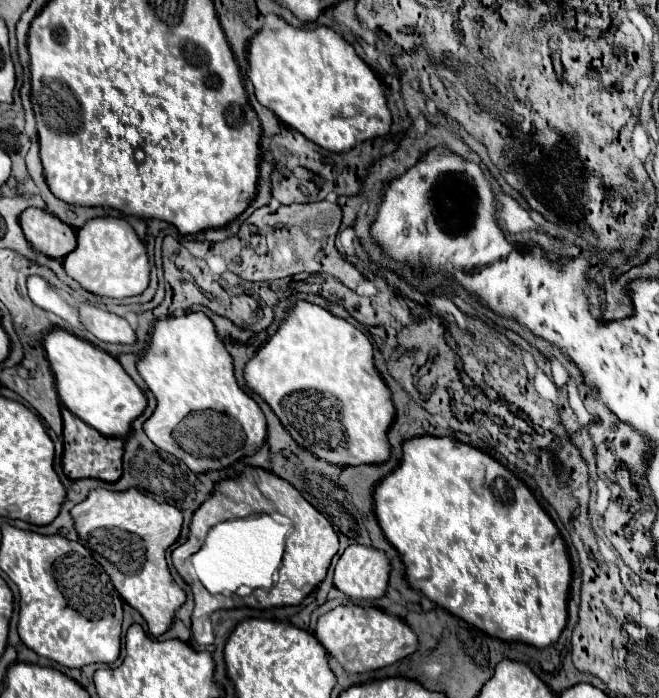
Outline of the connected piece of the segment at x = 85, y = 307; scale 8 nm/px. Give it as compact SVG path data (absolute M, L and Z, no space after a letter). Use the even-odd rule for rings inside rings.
M81 304L79 306L81 324L97 336L101 342L113 342L113 344L133 344L135 332L129 326L129 322L117 314L105 312L93 304Z

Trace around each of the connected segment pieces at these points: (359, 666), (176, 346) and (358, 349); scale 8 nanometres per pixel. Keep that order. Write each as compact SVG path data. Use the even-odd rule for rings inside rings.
M353 604L337 606L335 610L323 614L317 622L315 636L347 672L379 670L417 650L417 636L403 620L377 608L363 608Z
M203 312L157 320L149 346L137 360L137 372L157 400L153 414L143 424L147 438L157 448L185 460L193 472L227 468L239 458L255 454L265 442L265 416L257 402L239 388L231 372L231 356Z
M299 300L287 312L279 330L245 364L243 376L247 388L271 406L291 438L317 458L339 466L379 464L389 458L387 430L395 416L391 394L373 366L371 342L343 318L337 318L311 302Z

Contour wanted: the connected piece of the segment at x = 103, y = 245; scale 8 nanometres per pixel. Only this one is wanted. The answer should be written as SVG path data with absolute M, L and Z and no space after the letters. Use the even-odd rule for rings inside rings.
M91 218L77 230L77 246L63 258L65 272L87 292L105 298L141 294L149 284L149 260L145 246L123 218Z

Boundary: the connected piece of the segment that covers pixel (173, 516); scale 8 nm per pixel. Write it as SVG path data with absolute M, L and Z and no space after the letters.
M97 488L71 510L79 542L91 550L107 570L115 590L145 618L151 636L161 636L173 622L175 610L185 602L185 592L173 580L165 550L179 538L181 510L159 504L139 490L111 492Z

